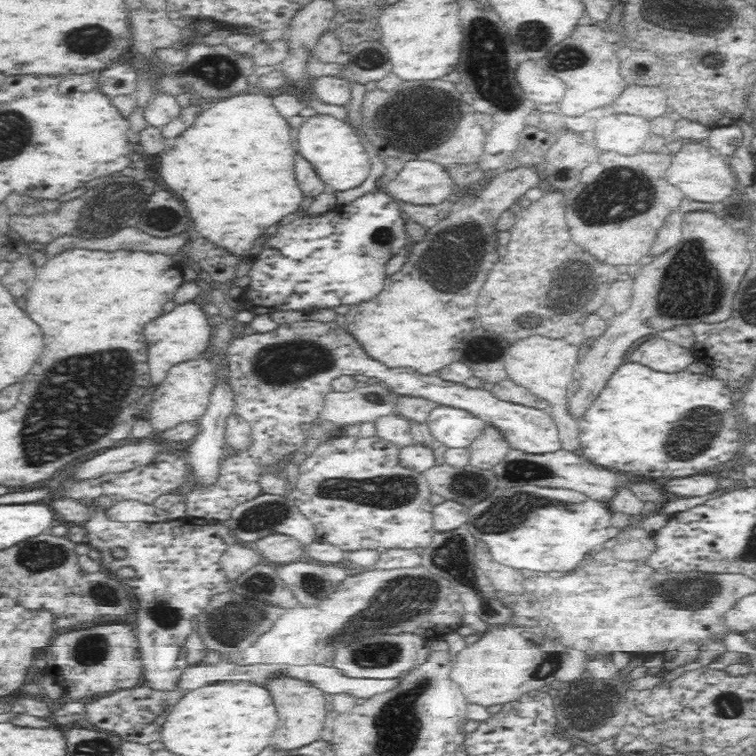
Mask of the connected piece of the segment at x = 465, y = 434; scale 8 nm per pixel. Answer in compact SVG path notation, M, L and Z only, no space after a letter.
M437 406L428 417L427 424L435 447L468 448L486 428L482 420L460 409Z

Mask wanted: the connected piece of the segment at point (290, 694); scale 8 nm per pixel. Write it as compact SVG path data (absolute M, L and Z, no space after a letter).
M272 680L268 684L276 710L280 714L280 724L274 732L274 748L288 752L288 750L298 750L306 748L310 744L320 741L320 734L324 728L324 716L326 716L326 694L318 688L310 688L308 683L300 680Z

